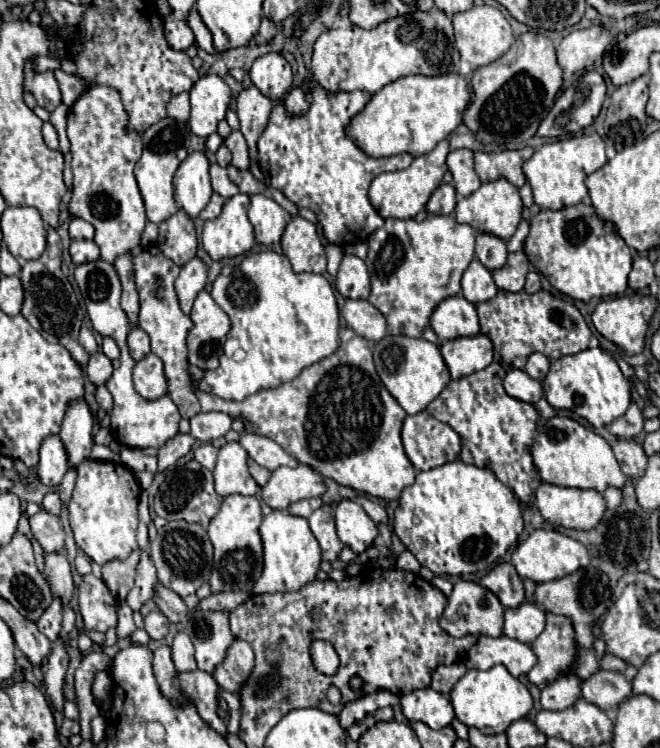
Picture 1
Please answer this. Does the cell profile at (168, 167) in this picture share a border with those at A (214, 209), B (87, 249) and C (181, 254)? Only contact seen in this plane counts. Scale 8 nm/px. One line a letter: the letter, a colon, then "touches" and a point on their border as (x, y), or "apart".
A: apart
B: apart
C: touches (168, 217)

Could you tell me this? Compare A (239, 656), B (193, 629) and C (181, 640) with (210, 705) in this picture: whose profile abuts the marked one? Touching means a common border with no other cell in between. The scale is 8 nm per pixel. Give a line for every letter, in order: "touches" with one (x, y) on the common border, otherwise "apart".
A: touches (216, 681)
B: touches (204, 671)
C: touches (187, 671)

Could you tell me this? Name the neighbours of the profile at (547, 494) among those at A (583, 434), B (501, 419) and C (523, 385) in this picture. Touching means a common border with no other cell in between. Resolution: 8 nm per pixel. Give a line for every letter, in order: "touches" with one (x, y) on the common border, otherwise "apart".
A: touches (573, 487)
B: touches (535, 490)
C: apart

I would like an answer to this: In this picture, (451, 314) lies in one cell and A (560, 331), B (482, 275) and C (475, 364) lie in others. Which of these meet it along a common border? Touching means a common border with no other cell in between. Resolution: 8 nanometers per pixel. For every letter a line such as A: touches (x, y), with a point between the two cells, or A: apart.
A: touches (478, 318)
B: touches (467, 300)
C: touches (461, 337)

